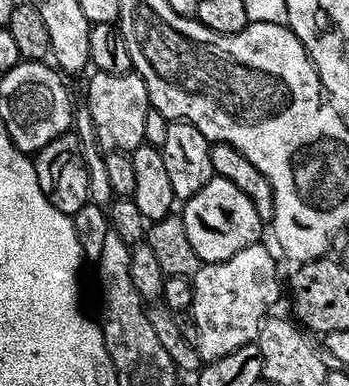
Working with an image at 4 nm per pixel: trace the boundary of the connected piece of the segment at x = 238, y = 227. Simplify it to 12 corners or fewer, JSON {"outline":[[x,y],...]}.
{"outline":[[212,176],[182,208],[203,264],[260,243],[264,220]]}

